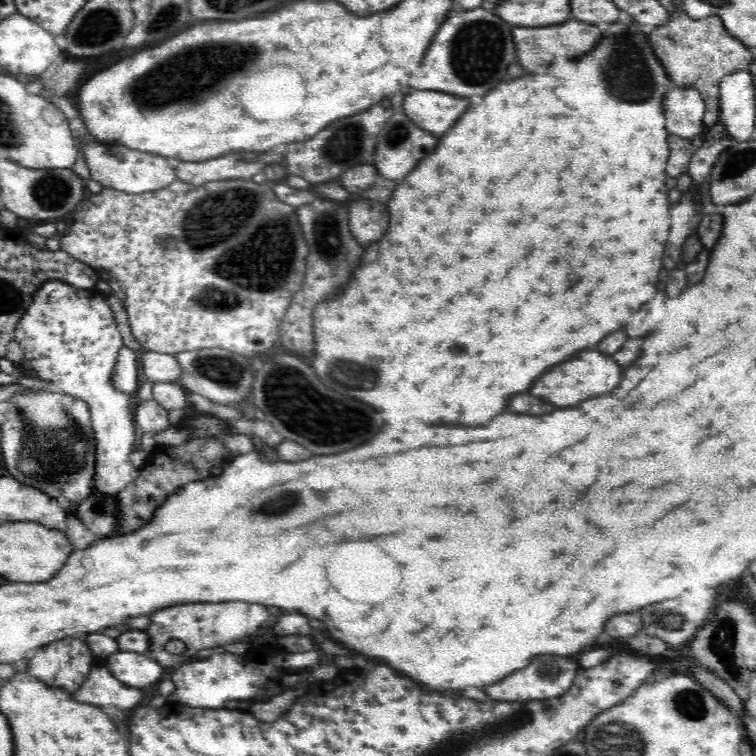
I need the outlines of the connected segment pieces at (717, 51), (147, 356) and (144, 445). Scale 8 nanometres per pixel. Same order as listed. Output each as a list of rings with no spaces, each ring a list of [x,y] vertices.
[[[684,10],[670,11],[668,22],[646,34],[646,38],[650,43],[649,48],[652,48],[660,64],[664,65],[673,85],[700,91],[705,104],[704,126],[717,124],[720,80],[726,75],[748,69],[754,59],[750,49],[728,33],[724,21],[718,15],[696,20],[690,18]]]
[[[147,351],[142,356],[142,368],[150,382],[181,382],[180,363],[176,355]]]
[[[135,399],[134,405],[133,420],[142,430],[141,441],[137,444],[137,449],[150,452],[152,445],[156,444],[156,434],[168,428],[168,411],[154,399],[147,401]]]

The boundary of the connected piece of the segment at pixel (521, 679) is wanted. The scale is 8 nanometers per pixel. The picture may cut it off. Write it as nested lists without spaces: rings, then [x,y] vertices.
[[[536,658],[536,662],[532,662],[532,666],[528,666],[528,670],[520,669],[516,673],[499,681],[498,684],[492,684],[492,690],[486,690],[486,694],[494,700],[502,700],[508,702],[542,700],[550,697],[560,697],[568,692],[571,684],[575,680],[576,672],[580,667],[577,660],[569,658]]]

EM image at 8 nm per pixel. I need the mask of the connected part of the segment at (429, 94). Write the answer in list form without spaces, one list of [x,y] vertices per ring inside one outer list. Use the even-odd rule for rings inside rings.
[[[416,90],[405,98],[403,106],[408,118],[412,118],[416,126],[424,126],[424,130],[432,130],[434,134],[450,130],[470,104],[466,98],[434,90]]]

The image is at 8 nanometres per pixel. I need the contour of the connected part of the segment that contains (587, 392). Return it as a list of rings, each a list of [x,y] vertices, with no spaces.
[[[582,352],[574,360],[562,362],[560,366],[552,366],[552,370],[544,374],[544,378],[536,380],[536,386],[532,386],[532,394],[538,398],[550,398],[552,402],[556,402],[554,398],[558,400],[568,398],[568,406],[572,406],[596,394],[610,392],[620,384],[620,380],[622,380],[622,368],[618,362],[600,352]]]

